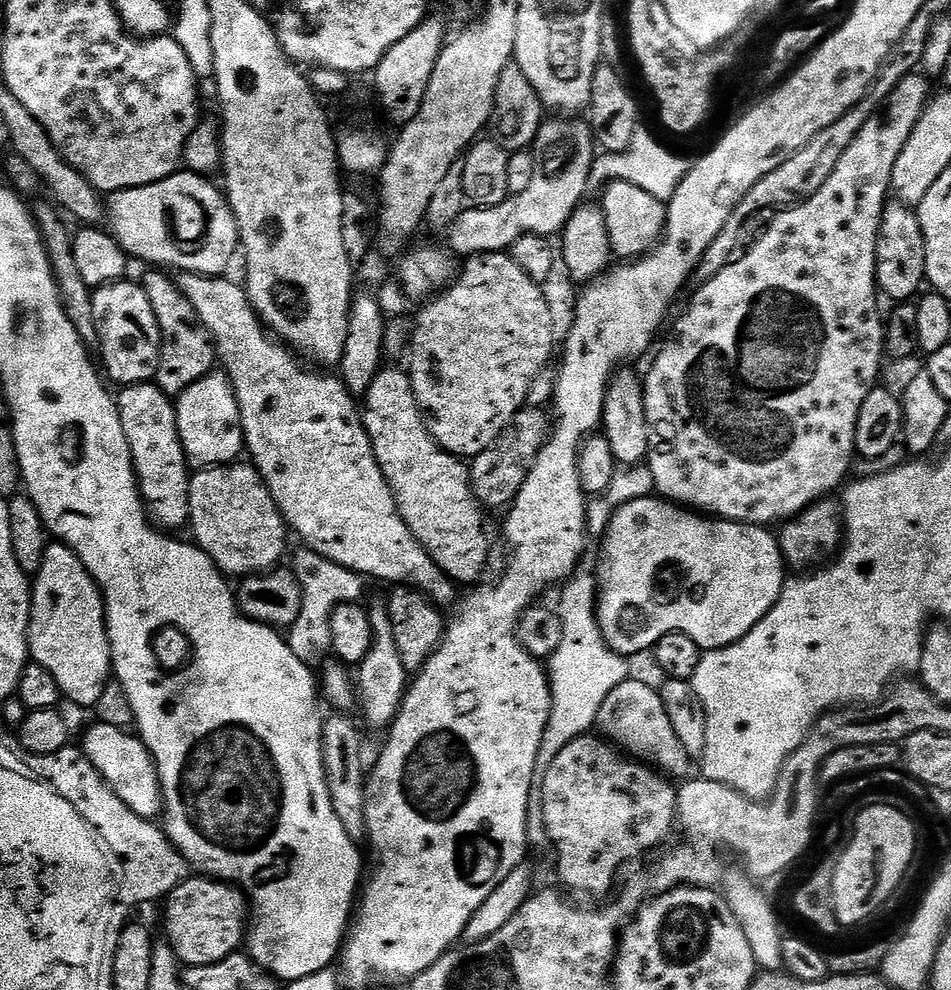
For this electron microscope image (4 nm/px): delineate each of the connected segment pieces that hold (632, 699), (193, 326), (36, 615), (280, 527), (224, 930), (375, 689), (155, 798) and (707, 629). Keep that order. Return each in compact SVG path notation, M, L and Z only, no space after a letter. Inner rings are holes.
M629 678L623 681L598 710L595 727L599 735L611 742L621 753L668 778L684 778L689 775L690 757L682 750L670 718L666 718L666 706L655 687L643 684L640 680ZM688 772L688 773L687 773Z
M148 270L142 279L142 287L146 290L146 298L150 298L150 306L154 306L154 318L158 318L160 327L160 365L155 383L166 395L175 398L213 371L218 357L212 335L198 318L198 310L194 310L194 306L190 306L186 296L180 292L179 283L168 276L171 275L164 270Z
M52 542L44 552L42 566L34 573L31 590L32 613L28 623L28 650L31 659L38 666L42 666L42 670L50 670L50 674L54 674L54 682L58 682L61 697L65 701L73 700L74 703L91 709L98 702L98 698L102 698L102 690L113 675L112 651L100 587L86 570L86 566L82 566L80 559L65 544Z
M248 462L220 464L217 468L193 471L188 481L188 518L192 528L191 539L196 547L203 550L228 578L247 578L273 571L288 548L290 532L284 523L284 516L260 473Z
M215 878L196 879L200 880L183 880L175 890L167 893L165 900L168 901L164 904L163 939L174 950L181 965L189 968L210 966L237 955L245 943L246 921L250 916L245 893L239 887Z
M383 603L367 609L372 627L372 649L370 654L358 666L358 708L364 711L364 720L372 728L387 730L392 727L396 715L404 701L404 693L408 690L410 674L406 666L402 666L402 658L398 658L398 646L394 642L394 626L390 626L387 607Z
M99 722L93 725L84 736L83 759L94 766L96 773L111 786L118 798L122 798L122 802L126 802L130 810L134 810L134 814L144 820L155 821L164 807L164 795L160 792L160 779L152 755L139 735L118 726L106 726Z
M655 495L643 496L641 500L621 504L610 522L608 533L602 538L604 561L601 562L600 568L598 567L596 617L600 619L600 632L606 643L620 656L633 658L632 656L646 651L647 648L648 651L655 649L656 643L671 632L686 634L686 638L694 638L694 642L698 642L698 646L704 652L725 648L738 642L746 634L750 634L750 630L754 630L754 626L758 626L758 622L762 622L762 618L766 618L766 614L778 602L778 598L784 593L786 583L784 552L780 549L779 539L773 533L771 536L768 532L771 531L767 527L758 524L736 524L733 520L709 518L707 515L697 514L683 506L677 507L677 505L663 498L657 498Z

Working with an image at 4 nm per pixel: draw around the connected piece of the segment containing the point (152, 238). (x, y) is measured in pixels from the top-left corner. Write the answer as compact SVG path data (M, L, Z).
M177 170L162 182L111 193L106 200L106 224L110 234L133 261L145 260L148 266L159 266L164 270L177 268L177 273L180 274L195 272L197 276L223 277L227 273L224 271L231 266L232 259L235 256L237 259L240 231L232 207L228 205L228 197L208 180L211 179L194 172Z

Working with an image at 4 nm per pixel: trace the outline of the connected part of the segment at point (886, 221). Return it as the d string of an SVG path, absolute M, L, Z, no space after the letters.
M890 202L884 207L876 239L877 287L892 301L906 302L921 291L919 288L925 280L925 236L922 234L919 215L905 204Z

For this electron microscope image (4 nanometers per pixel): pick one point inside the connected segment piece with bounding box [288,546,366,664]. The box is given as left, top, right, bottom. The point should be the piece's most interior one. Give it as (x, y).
(324, 584)

